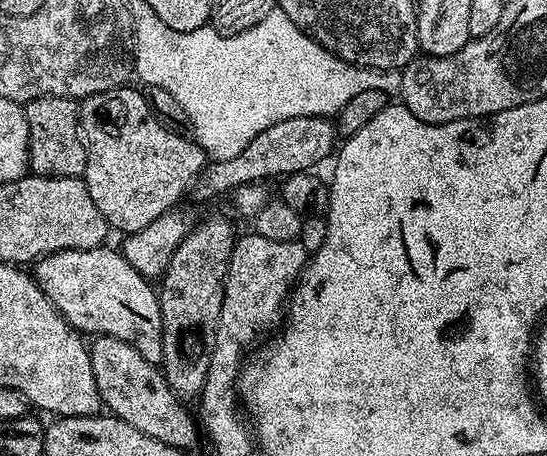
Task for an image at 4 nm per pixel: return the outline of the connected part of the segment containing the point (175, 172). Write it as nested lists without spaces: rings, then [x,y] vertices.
[[[118,88],[91,94],[80,103],[85,140],[87,192],[105,221],[122,235],[134,234],[174,209],[205,171],[207,155],[186,135],[177,134],[154,116],[140,89]]]

